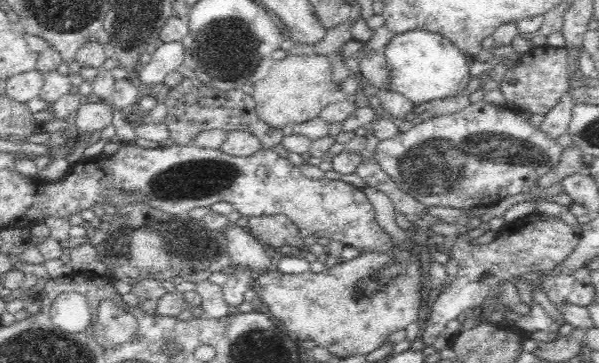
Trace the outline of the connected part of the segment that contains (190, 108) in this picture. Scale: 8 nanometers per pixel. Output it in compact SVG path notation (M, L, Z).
M185 78L180 84L171 88L166 99L167 116L166 125L170 131L170 138L174 144L185 147L195 144L195 138L201 133L211 130L226 132L244 131L253 134L264 149L272 149L276 144L281 144L282 131L271 127L260 120L255 109L255 100L240 89L231 91L219 91L218 89L202 85L199 79L190 80Z

